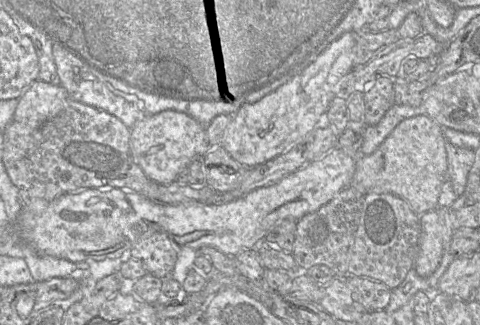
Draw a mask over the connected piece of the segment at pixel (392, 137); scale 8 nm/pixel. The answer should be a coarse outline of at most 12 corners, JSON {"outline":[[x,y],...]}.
{"outline":[[405,119],[350,186],[390,193],[419,216],[438,207],[448,161],[443,128]]}

